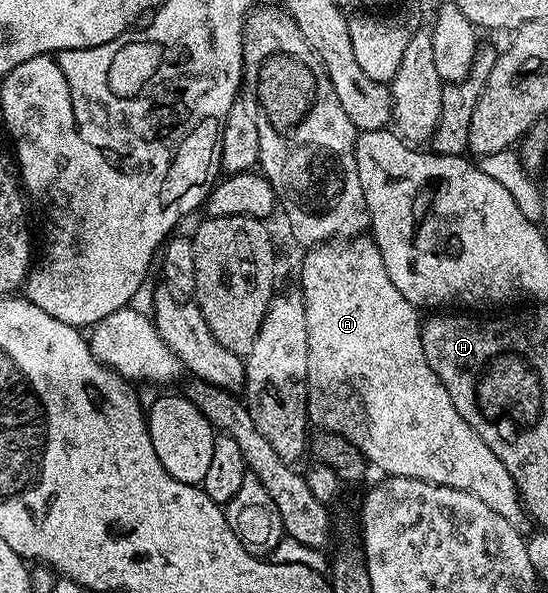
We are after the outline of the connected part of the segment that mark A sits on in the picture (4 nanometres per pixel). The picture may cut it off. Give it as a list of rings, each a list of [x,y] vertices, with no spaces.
[[[357,236],[352,240],[330,240],[312,247],[306,254],[309,255],[301,262],[299,293],[302,300],[305,301],[305,315],[307,316],[307,382],[309,384],[310,423],[322,431],[338,434],[340,438],[351,440],[351,444],[355,444],[359,448],[359,452],[363,452],[366,461],[372,467],[374,465],[379,468],[380,473],[388,477],[423,479],[424,482],[433,482],[437,486],[450,486],[456,490],[462,490],[483,500],[483,504],[487,504],[487,508],[491,508],[491,512],[499,512],[499,516],[503,516],[503,520],[521,524],[521,521],[527,518],[527,514],[523,509],[521,495],[517,493],[515,480],[507,472],[501,458],[495,456],[491,452],[491,448],[487,448],[487,444],[483,444],[481,437],[467,424],[467,420],[463,420],[463,416],[459,416],[459,412],[455,412],[455,404],[451,404],[451,396],[447,396],[443,384],[435,376],[435,372],[423,352],[421,322],[419,317],[417,318],[418,307],[409,303],[403,293],[399,292],[395,284],[391,282],[387,268],[384,267],[383,256],[380,255],[380,250],[373,238]]]

